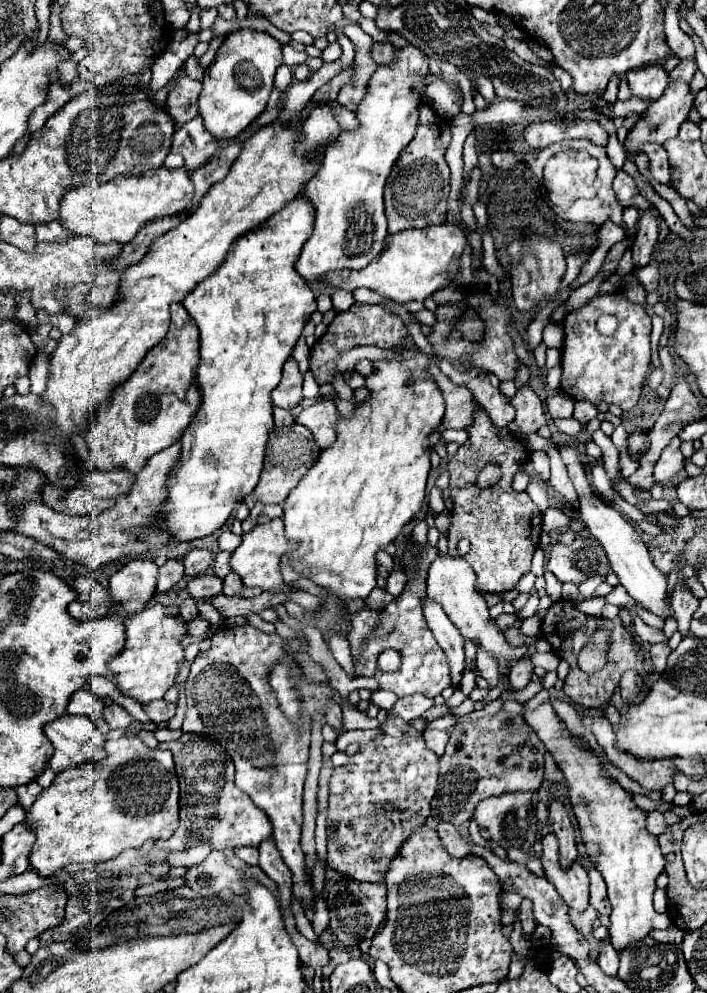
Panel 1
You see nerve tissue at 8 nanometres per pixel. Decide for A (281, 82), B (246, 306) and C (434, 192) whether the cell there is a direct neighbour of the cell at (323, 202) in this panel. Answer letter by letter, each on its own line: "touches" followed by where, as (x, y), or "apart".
A: apart
B: touches (305, 241)
C: touches (393, 166)

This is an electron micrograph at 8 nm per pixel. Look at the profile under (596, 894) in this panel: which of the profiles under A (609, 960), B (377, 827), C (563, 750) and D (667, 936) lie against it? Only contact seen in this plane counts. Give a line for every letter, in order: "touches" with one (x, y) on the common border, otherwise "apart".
A: apart
B: apart
C: touches (606, 887)
D: apart

